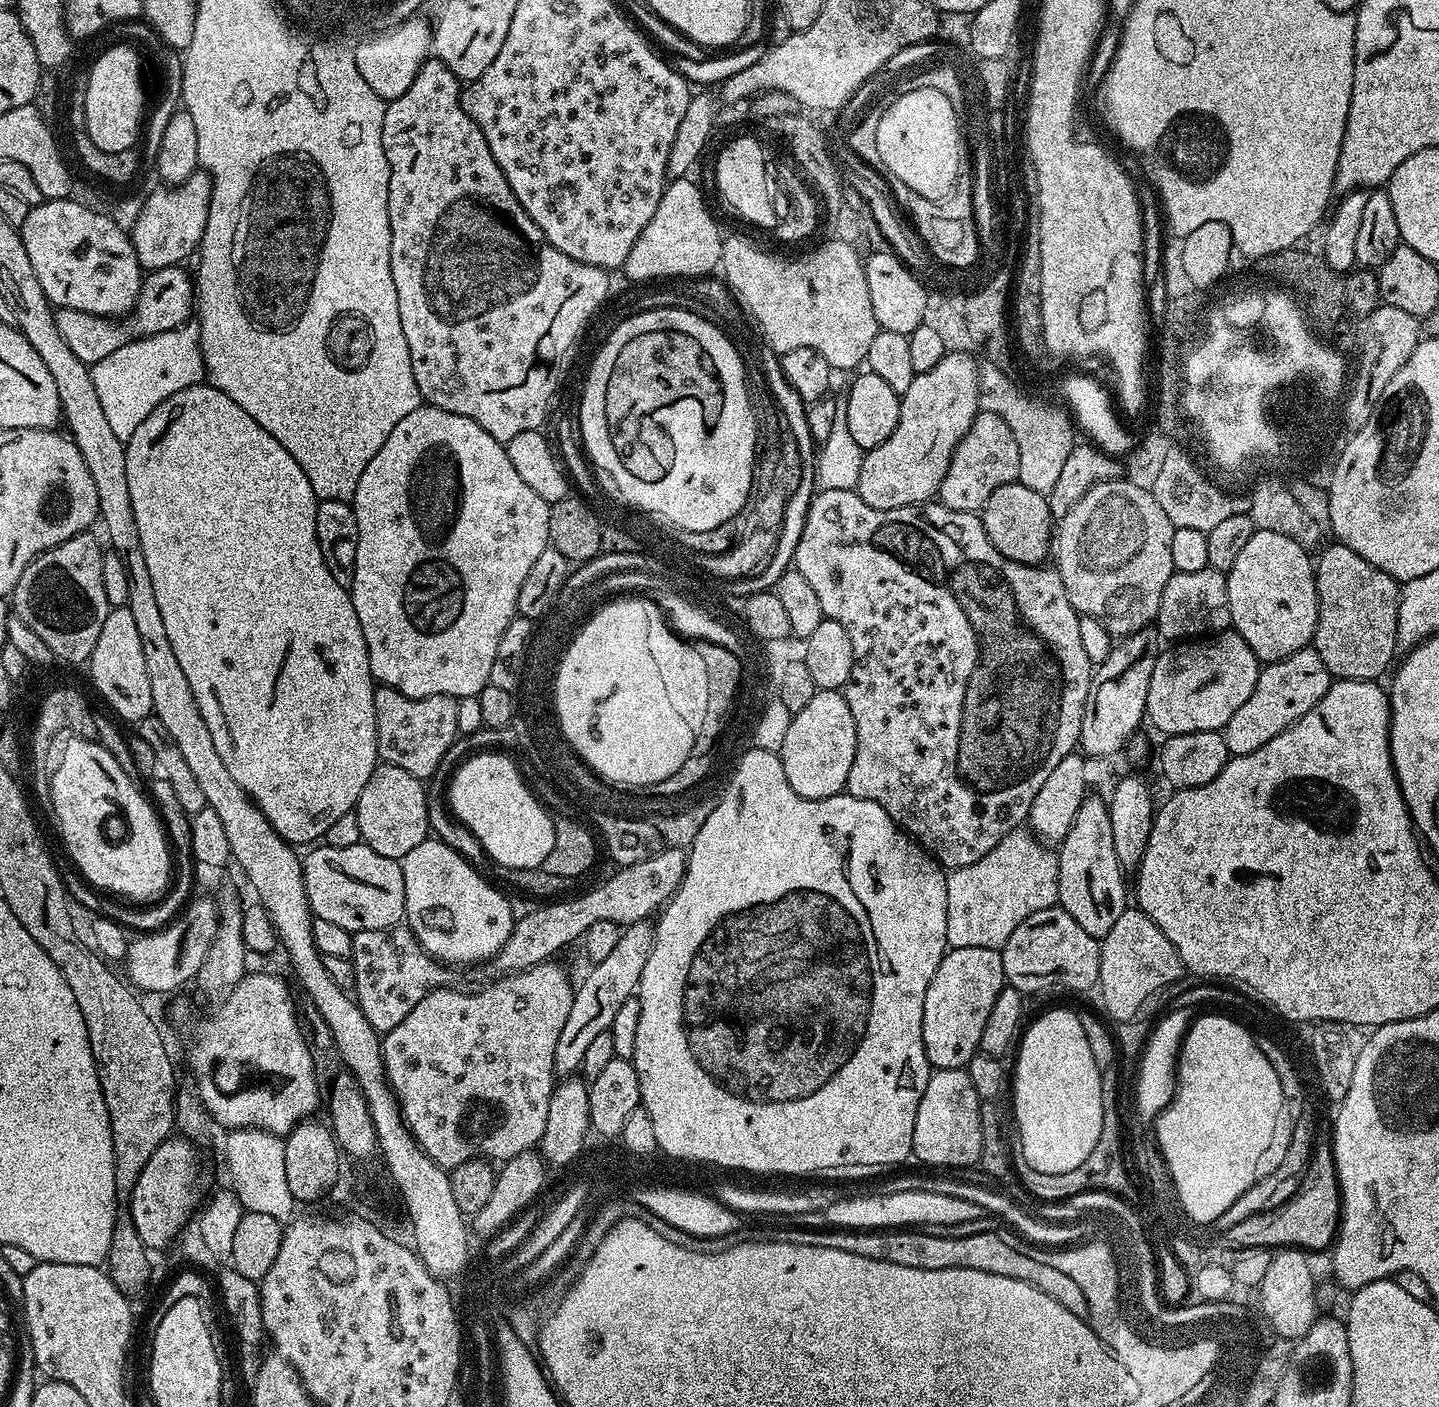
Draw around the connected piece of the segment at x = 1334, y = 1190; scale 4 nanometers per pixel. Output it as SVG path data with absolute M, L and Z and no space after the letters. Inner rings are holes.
M1317 1127L1308 1166L1304 1169L1304 1175L1300 1177L1295 1191L1283 1204L1278 1204L1262 1214L1254 1214L1238 1222L1238 1226L1223 1232L1223 1243L1235 1249L1250 1246L1262 1246L1273 1250L1282 1248L1313 1250L1312 1248L1324 1247L1327 1249L1338 1235L1342 1203L1340 1179L1336 1176L1336 1155L1332 1152L1333 1135L1331 1127Z

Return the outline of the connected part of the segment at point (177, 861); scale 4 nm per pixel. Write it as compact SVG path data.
M156 778L152 784L151 799L154 801L154 807L166 829L166 835L170 841L170 855L174 861L174 867L168 882L168 887L155 897L151 902L122 902L121 897L115 894L101 894L99 891L90 890L89 885L75 871L69 870L63 873L64 887L71 899L80 904L88 903L93 908L94 913L99 914L106 919L114 920L125 929L133 933L143 934L145 932L156 932L160 928L172 923L179 917L180 913L188 907L193 899L192 893L192 871L197 871L198 865L192 859L192 822L182 810L182 805L178 803L178 798L174 795L174 786L163 778Z

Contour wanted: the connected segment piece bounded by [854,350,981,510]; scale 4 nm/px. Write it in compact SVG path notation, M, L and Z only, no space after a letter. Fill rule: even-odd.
M945 351L938 366L930 366L930 370L917 372L914 382L910 382L910 390L900 397L900 413L898 426L894 426L894 434L882 442L882 446L867 449L862 462L862 474L858 474L858 482L854 491L860 495L866 506L878 510L894 510L895 508L911 508L923 506L939 493L942 478L946 478L946 470L950 466L950 458L958 446L958 442L970 430L980 406L980 364L968 352Z

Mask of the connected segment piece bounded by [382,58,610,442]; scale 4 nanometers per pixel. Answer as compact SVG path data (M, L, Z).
M429 58L424 61L424 65L420 67L420 73L414 78L414 82L410 82L410 90L406 90L406 94L402 94L398 98L387 101L384 109L384 117L382 118L382 146L386 150L386 162L390 166L390 186L388 187L388 213L390 214L390 270L394 274L394 290L398 290L398 318L402 318L402 334L406 334L406 346L410 346L410 366L414 370L414 382L418 382L418 390L420 398L424 404L432 404L436 408L442 410L450 410L450 414L462 414L462 418L470 418L474 422L478 422L478 426L482 426L482 430L486 430L486 434L490 434L494 439L507 442L510 438L522 434L526 430L540 430L545 426L544 419L548 416L548 399L552 396L552 387L556 384L556 371L560 368L560 363L564 360L564 355L572 348L572 343L580 336L580 331L584 328L584 323L591 318L592 315L599 313L605 307L606 301L609 299L608 292L608 276L609 273L598 266L590 266L583 264L562 254L560 250L554 246L550 246L550 242L542 234L542 230L538 230L538 226L528 214L526 210L522 210L522 206L516 198L514 192L510 190L510 184L506 182L506 176L502 174L502 170L498 166L498 162L494 162L494 154L490 154L490 146L486 142L486 138L482 134L482 130L472 121L470 114L466 114L466 110L462 110L460 105L460 93L462 91L461 81L456 79L449 68L440 60Z

